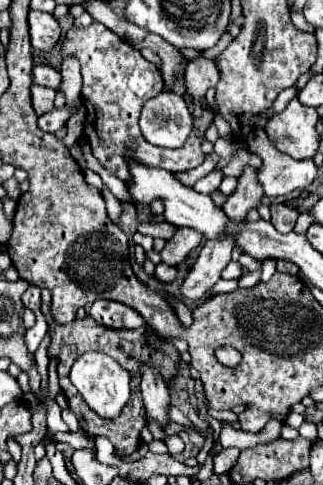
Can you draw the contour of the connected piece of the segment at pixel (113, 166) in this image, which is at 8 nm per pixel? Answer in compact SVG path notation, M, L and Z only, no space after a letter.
M99 22L91 24L91 28L73 26L61 44L61 56L77 58L81 62L83 104L87 108L85 140L91 146L91 154L113 176L125 180L127 184L131 182L131 170L127 158L147 168L163 168L167 172L185 172L199 166L205 160L197 134L205 134L207 126L213 120L213 112L209 108L205 108L203 116L195 120L195 128L183 148L159 148L143 138L137 124L139 112L143 102L163 92L163 78L153 62L147 62L139 54L139 50L127 44L113 30L109 30Z

